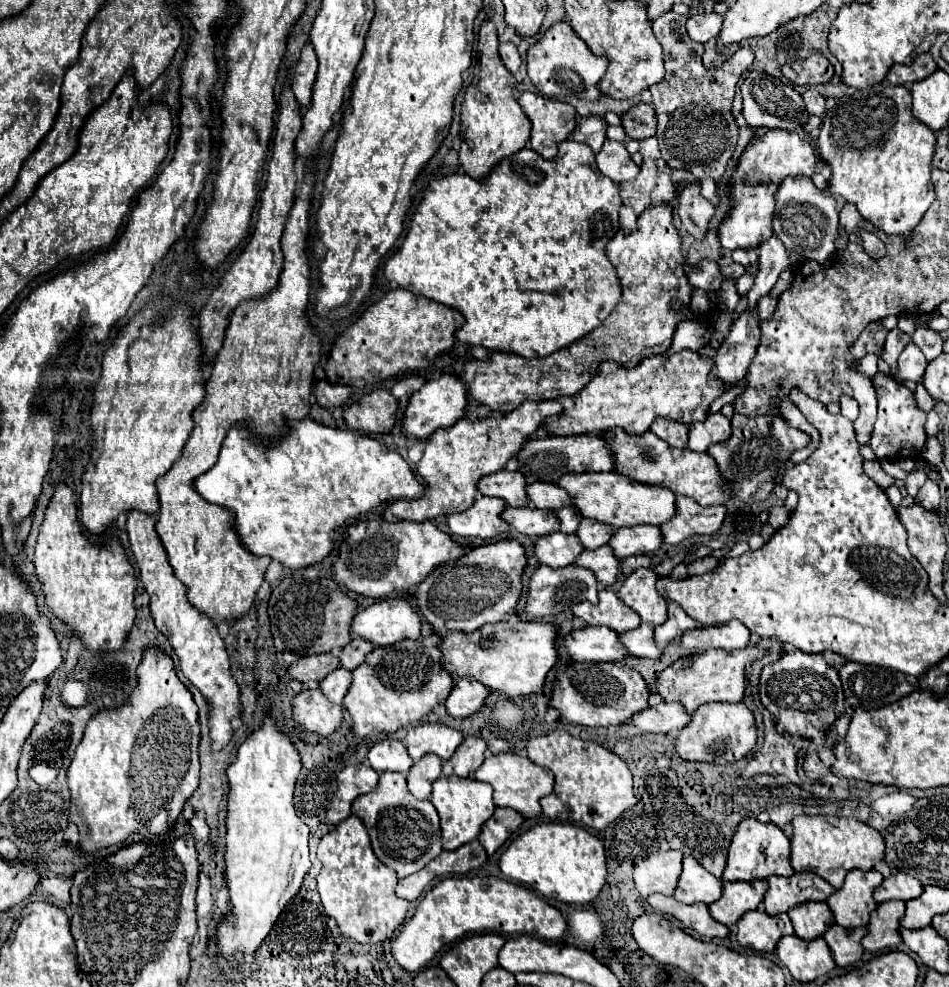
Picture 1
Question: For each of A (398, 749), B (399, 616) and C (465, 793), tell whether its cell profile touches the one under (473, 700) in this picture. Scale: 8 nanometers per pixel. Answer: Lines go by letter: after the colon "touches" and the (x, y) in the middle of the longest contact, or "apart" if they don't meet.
A: apart
B: apart
C: apart

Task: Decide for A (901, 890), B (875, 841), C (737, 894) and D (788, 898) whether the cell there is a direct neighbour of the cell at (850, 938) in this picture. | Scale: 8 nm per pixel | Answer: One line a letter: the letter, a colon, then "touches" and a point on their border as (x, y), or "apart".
A: apart
B: apart
C: apart
D: apart

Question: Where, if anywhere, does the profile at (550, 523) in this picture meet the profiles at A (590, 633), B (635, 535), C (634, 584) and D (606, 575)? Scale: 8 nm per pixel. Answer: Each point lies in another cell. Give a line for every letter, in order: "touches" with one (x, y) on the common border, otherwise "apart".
A: apart
B: apart
C: apart
D: apart

